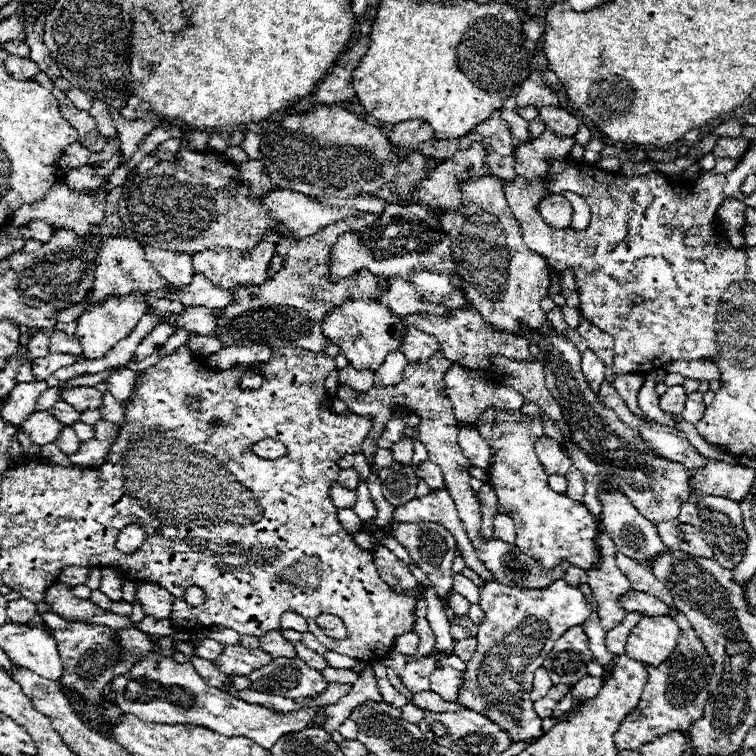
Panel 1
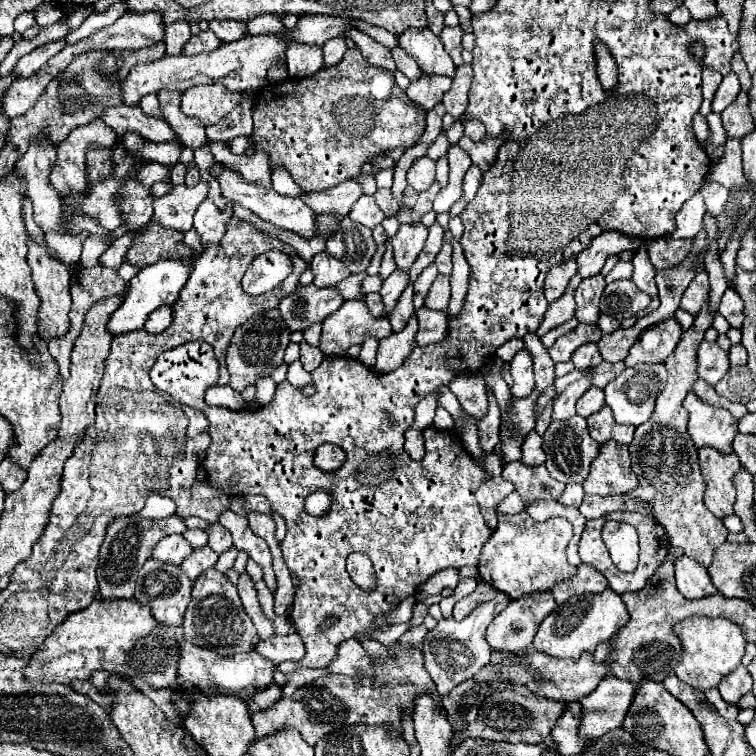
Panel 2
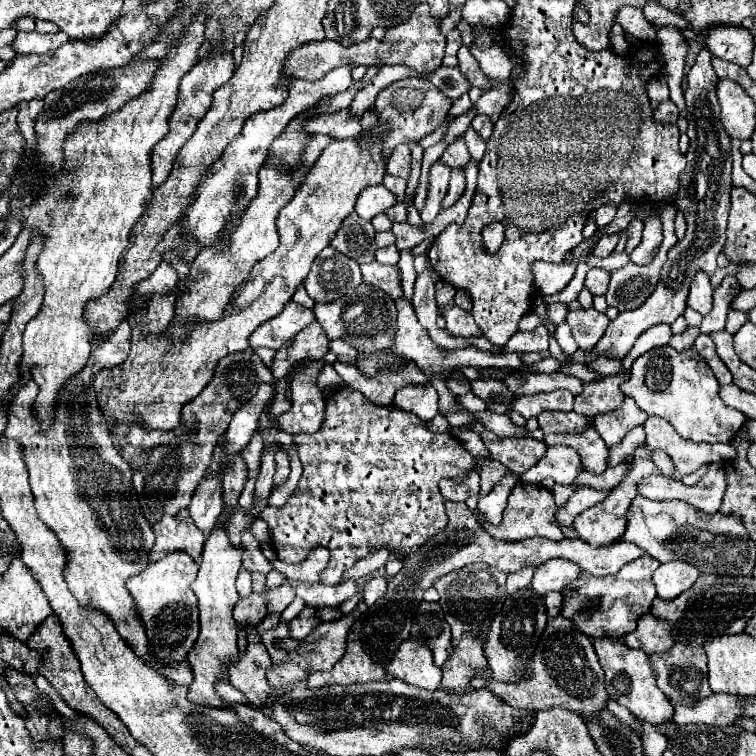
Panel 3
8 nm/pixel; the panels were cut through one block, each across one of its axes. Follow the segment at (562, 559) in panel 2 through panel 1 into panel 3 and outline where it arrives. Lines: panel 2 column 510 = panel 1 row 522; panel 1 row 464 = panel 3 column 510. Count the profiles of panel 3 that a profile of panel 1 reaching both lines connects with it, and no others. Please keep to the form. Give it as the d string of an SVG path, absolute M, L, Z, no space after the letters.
M518 482L508 496L508 504L506 504L506 510L504 510L502 524L500 526L488 526L486 532L494 538L510 540L510 542L534 538L534 536L544 536L544 538L550 538L550 540L562 540L564 534L560 532L560 526L556 522L556 516L554 516L556 510L558 510L558 506L554 504L552 492L548 488L544 488L540 484Z

